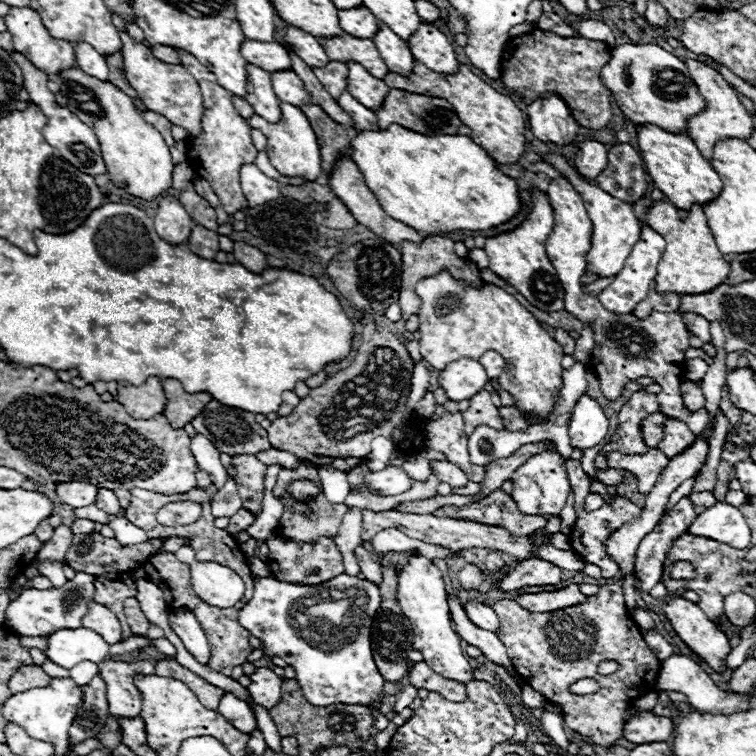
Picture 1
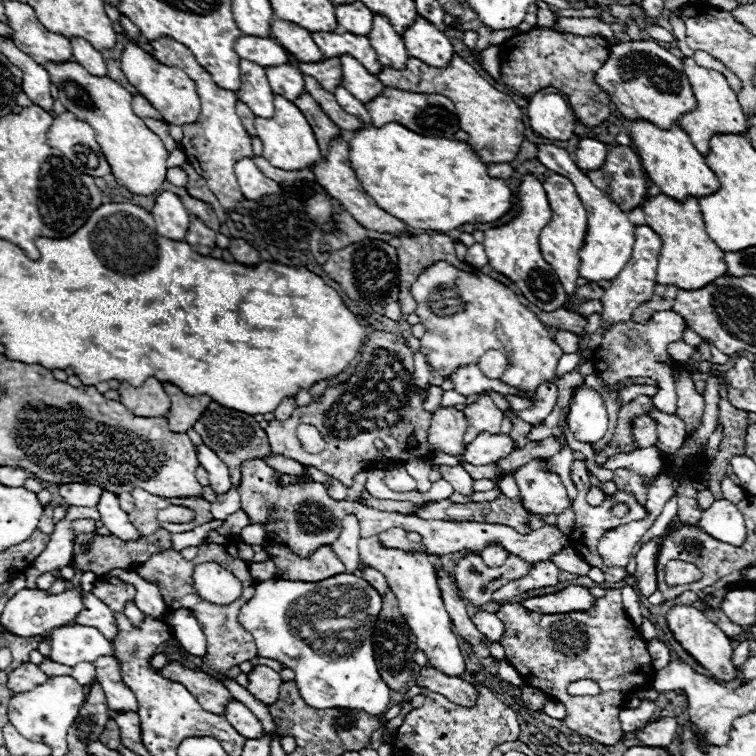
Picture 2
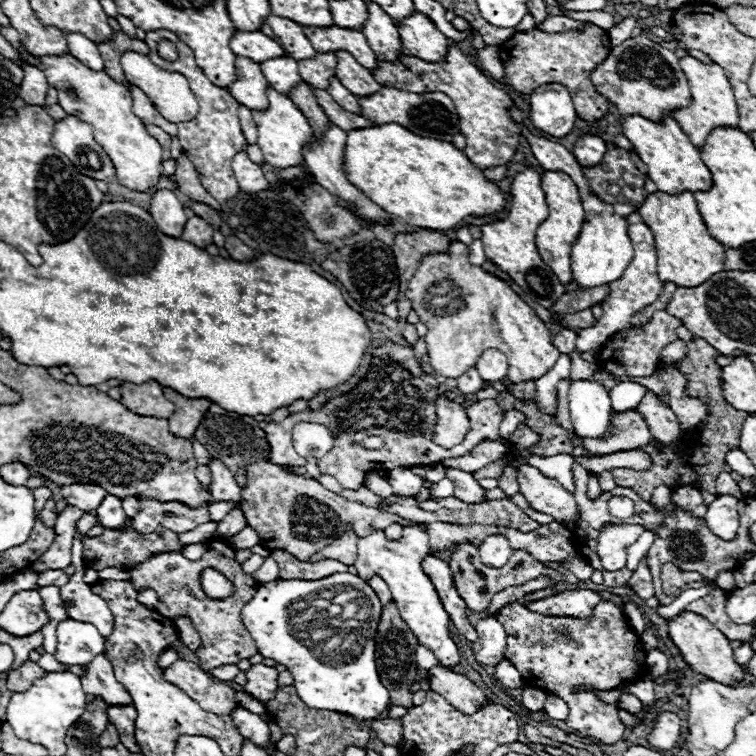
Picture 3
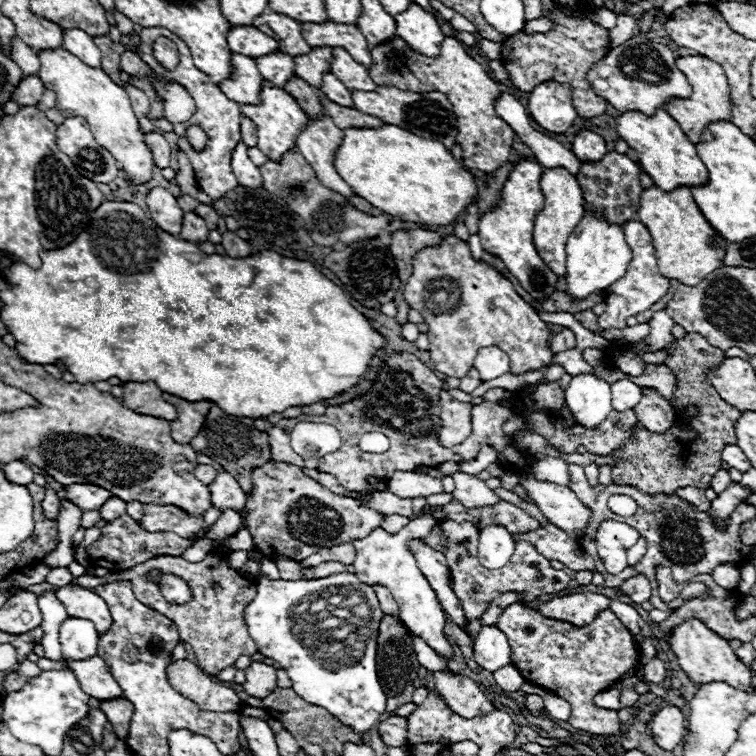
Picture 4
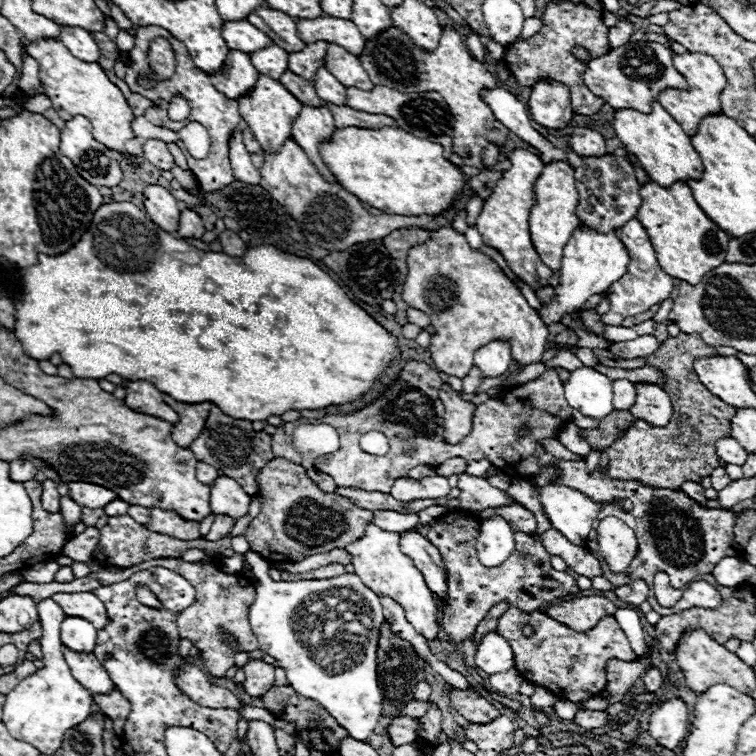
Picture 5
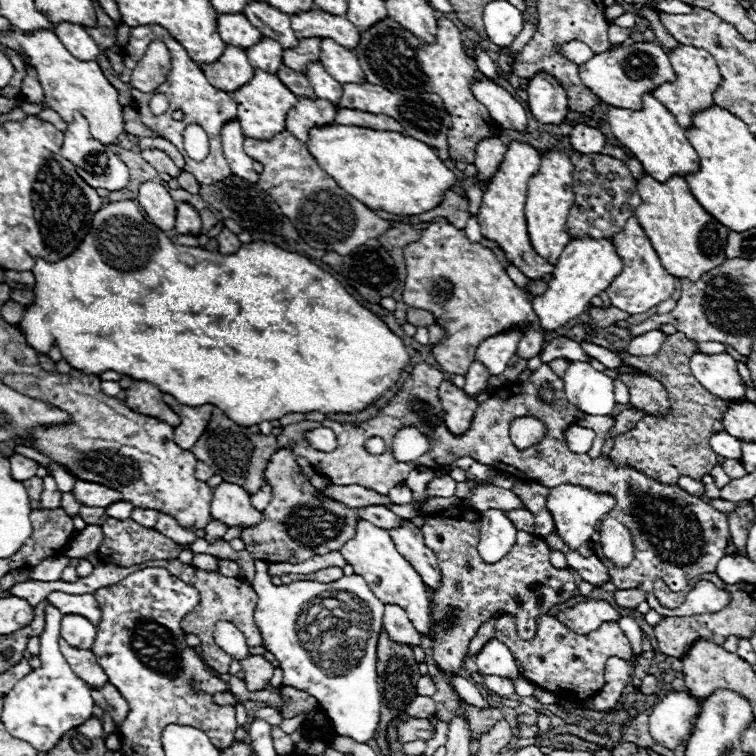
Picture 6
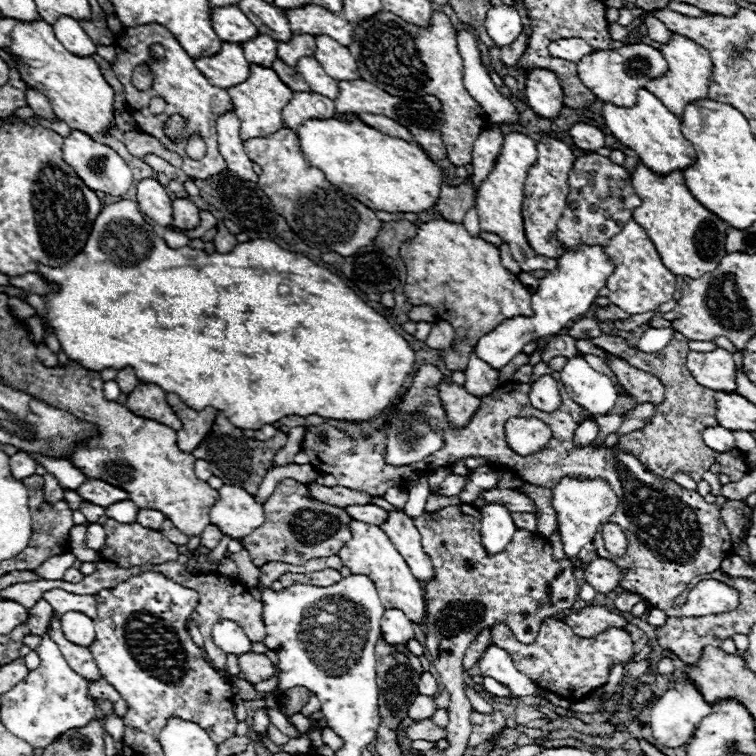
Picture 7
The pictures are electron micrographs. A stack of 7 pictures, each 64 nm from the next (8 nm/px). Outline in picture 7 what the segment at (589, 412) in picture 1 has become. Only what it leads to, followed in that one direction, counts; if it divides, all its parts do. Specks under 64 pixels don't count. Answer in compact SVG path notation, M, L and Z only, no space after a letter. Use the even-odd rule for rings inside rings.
M580 356L566 360L564 368L560 370L560 382L566 386L572 400L594 416L608 414L618 398L610 376L592 370L590 364Z

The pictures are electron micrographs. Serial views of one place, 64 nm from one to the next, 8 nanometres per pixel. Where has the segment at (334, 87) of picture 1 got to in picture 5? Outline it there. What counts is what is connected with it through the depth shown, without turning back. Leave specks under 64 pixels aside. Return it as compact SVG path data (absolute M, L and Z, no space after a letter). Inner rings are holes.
M316 42L316 44L306 44L300 52L288 54L288 68L304 76L306 80L314 80L314 74L320 66L324 66L324 56L326 56L326 42Z

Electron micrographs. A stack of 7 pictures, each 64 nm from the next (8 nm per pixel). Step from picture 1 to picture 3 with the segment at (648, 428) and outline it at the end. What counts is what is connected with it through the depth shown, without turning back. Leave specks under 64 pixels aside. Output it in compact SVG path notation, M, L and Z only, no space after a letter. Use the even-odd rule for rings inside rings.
M636 410L616 412L612 418L612 434L610 438L580 438L590 454L612 454L620 450L632 450L642 444L648 444L652 434L644 422L644 418L638 416Z

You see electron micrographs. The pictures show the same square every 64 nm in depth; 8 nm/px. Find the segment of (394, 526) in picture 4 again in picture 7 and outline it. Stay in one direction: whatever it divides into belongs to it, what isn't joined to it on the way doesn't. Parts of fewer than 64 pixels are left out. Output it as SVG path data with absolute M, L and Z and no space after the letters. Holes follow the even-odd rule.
M352 504L352 506L348 506L348 508L344 508L344 510L348 510L348 516L352 516L354 520L360 520L360 522L368 522L368 524L380 524L384 518L386 518L386 514L384 514L384 508L380 508L380 506L374 506L374 504L366 504L366 506L358 506L358 504Z

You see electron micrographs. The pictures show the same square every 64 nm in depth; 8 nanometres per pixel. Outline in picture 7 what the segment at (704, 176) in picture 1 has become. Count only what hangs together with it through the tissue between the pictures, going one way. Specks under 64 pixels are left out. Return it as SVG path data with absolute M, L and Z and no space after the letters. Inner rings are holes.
M646 88L638 90L636 104L632 108L618 108L610 102L602 104L602 114L610 132L620 140L620 144L632 148L638 158L654 172L668 174L672 170L684 170L696 158L692 144L680 132L680 120L672 114L652 92Z

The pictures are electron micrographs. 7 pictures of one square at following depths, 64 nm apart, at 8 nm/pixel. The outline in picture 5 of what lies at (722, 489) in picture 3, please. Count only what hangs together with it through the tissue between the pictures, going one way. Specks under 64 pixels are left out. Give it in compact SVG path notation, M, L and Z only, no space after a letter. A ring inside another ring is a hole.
M718 466L716 472L712 472L710 478L712 478L712 486L714 486L716 490L722 490L724 486L730 484L730 478L728 478L728 474L726 474L726 470L724 470L722 466Z

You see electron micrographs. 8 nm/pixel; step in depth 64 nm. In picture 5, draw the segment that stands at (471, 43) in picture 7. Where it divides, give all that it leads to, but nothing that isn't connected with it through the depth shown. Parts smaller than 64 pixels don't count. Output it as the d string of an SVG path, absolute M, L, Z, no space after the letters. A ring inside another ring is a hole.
M492 88L492 90L480 92L480 96L484 96L486 104L492 108L492 114L496 116L496 120L500 120L510 132L524 138L530 146L540 150L540 158L544 164L552 160L566 160L568 154L564 150L554 148L530 126L530 112L514 94L510 94L504 88Z

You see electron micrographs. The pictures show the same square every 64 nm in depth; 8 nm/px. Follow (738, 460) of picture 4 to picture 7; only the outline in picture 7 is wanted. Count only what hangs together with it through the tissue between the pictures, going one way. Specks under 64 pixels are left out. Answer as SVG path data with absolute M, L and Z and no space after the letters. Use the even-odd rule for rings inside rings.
M716 426L716 428L704 428L702 430L702 440L708 448L716 450L716 452L724 452L728 448L734 448L734 436L730 430Z

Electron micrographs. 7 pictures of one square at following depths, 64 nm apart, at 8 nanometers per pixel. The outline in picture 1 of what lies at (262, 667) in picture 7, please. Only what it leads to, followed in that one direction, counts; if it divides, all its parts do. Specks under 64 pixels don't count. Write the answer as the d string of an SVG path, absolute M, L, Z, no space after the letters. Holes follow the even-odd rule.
M256 668L256 672L250 676L248 692L254 698L256 704L262 704L264 708L274 708L280 702L280 684L282 678L276 676L270 668Z

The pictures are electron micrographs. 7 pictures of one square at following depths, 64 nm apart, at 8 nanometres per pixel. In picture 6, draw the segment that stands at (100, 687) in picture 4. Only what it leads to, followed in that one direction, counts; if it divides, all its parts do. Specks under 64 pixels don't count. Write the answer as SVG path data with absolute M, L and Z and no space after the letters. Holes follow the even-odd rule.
M60 638L60 650L62 650L64 658L68 660L70 668L76 672L76 676L80 676L88 686L96 688L96 686L104 686L108 682L108 676L104 674L102 666L96 662L96 658L90 650L72 648L64 638Z

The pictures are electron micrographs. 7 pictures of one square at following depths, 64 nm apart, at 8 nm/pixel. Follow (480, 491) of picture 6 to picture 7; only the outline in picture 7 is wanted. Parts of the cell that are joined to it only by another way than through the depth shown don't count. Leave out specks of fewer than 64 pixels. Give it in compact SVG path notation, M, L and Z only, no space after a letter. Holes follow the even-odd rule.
M494 488L494 490L488 490L488 492L482 492L480 494L488 504L490 502L502 502L502 504L508 504L508 510L510 512L532 512L536 514L536 506L534 502L518 492L518 490L500 490L500 488Z

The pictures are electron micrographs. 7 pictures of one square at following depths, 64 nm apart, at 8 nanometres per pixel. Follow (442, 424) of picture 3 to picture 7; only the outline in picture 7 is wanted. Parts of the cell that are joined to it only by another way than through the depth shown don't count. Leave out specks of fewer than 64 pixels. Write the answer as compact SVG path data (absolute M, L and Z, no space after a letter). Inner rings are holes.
M444 378L438 384L438 396L444 404L448 420L454 426L466 426L468 420L474 416L474 412L480 408L480 398L468 394L464 386L452 382L450 378Z

